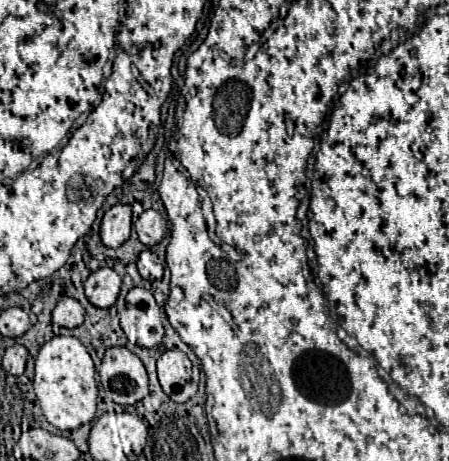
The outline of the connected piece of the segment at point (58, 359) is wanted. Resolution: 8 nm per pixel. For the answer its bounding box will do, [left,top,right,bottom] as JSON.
[34,337,98,431]

